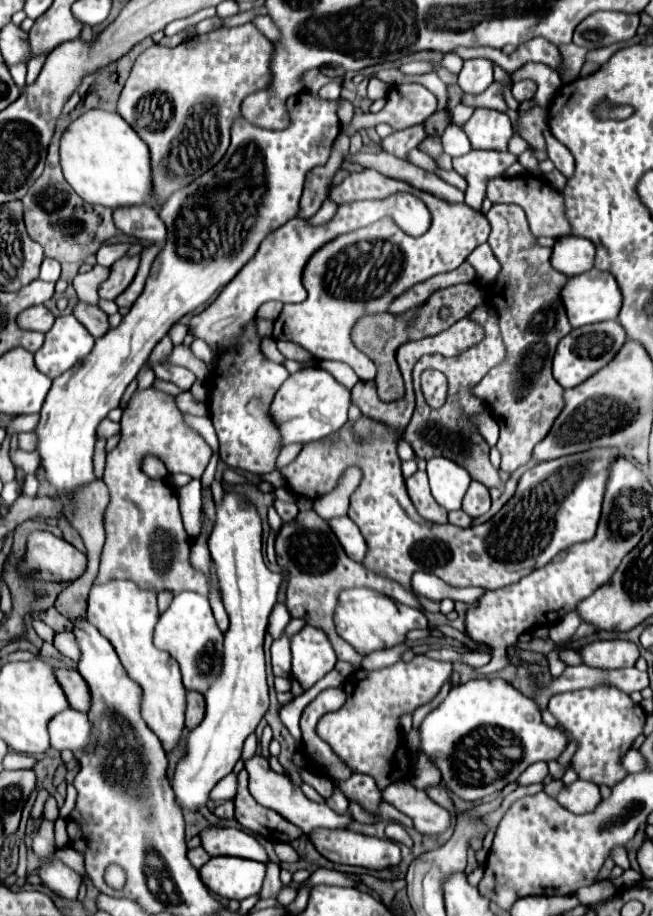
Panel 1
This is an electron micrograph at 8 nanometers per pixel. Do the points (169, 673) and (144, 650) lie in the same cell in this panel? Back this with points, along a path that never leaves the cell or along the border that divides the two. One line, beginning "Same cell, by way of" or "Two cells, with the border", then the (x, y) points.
Same cell, by way of (151, 668)

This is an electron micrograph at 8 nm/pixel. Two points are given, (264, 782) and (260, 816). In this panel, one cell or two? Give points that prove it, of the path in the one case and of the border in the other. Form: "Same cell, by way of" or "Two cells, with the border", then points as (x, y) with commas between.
Two cells, with the border (245, 769), (248, 772), (248, 791), (256, 800), (256, 803), (276, 811), (284, 819), (299, 827), (304, 835)

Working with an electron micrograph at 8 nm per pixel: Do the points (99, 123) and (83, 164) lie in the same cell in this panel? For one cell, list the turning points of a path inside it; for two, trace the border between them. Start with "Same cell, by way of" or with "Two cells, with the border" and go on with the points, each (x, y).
Same cell, by way of (94, 144)

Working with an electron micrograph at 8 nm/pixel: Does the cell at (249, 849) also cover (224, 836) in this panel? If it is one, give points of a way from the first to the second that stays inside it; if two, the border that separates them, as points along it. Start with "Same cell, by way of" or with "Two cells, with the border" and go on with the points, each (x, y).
Same cell, by way of (231, 846)

